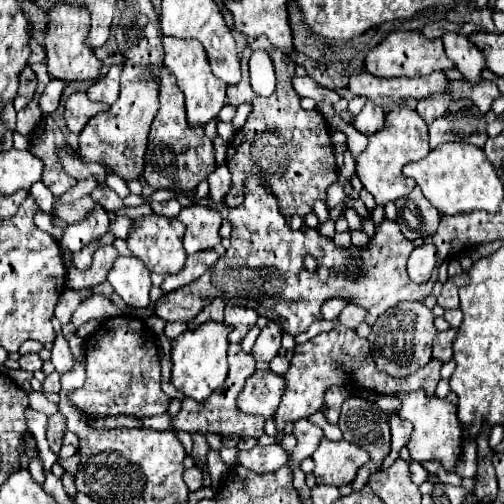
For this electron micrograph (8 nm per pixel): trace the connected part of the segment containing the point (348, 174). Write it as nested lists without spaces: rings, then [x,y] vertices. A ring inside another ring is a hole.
[[[346,151],[346,153],[344,153],[344,167],[340,169],[338,183],[340,183],[340,185],[348,183],[348,181],[352,179],[352,175],[354,175],[354,159],[352,159],[352,155]]]

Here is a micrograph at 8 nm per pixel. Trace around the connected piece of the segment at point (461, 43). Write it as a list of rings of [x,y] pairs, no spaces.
[[[444,33],[442,43],[446,49],[446,55],[454,61],[456,69],[464,75],[466,81],[476,83],[480,77],[480,71],[484,69],[484,55],[480,55],[478,47],[470,43],[470,39],[462,33]]]

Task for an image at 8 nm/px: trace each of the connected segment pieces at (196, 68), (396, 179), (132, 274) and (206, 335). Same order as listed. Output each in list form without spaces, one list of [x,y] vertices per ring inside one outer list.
[[[164,37],[164,67],[176,77],[178,87],[182,89],[184,97],[186,97],[186,117],[188,117],[188,125],[192,129],[206,125],[208,121],[212,121],[218,111],[224,107],[226,103],[226,83],[222,79],[218,79],[210,67],[208,67],[208,57],[204,55],[204,49],[200,47],[200,43],[192,41],[182,41],[182,39],[172,39],[172,37]]]
[[[398,105],[386,115],[384,127],[368,137],[368,147],[356,159],[356,175],[362,181],[364,189],[374,195],[376,203],[386,205],[388,201],[396,201],[408,195],[416,187],[416,181],[404,177],[402,167],[410,161],[422,159],[424,155],[428,155],[428,151],[428,125],[414,109],[410,109],[408,105]]]
[[[118,257],[108,281],[130,307],[150,305],[150,271],[138,257]]]
[[[208,321],[200,323],[196,329],[186,329],[172,339],[172,385],[186,397],[204,401],[214,389],[220,389],[228,375],[226,349],[228,349],[230,327],[224,323]]]

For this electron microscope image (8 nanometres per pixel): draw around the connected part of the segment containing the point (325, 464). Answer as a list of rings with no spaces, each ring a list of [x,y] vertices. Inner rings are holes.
[[[322,439],[312,459],[316,463],[314,475],[318,485],[322,483],[322,485],[342,487],[354,481],[358,467],[368,461],[368,451],[344,439],[342,441]]]

